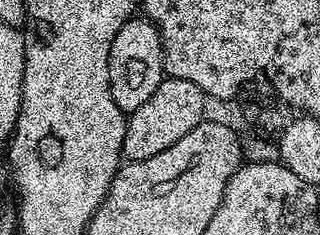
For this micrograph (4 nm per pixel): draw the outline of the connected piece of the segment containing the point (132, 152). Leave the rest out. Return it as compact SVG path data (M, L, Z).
M165 78L158 90L154 90L154 94L150 94L150 98L142 102L142 106L127 113L123 155L128 160L145 160L154 158L154 154L162 154L162 150L174 146L178 138L190 134L190 130L194 130L194 126L205 119L204 103L204 92L194 86L194 82L186 82L182 78Z

